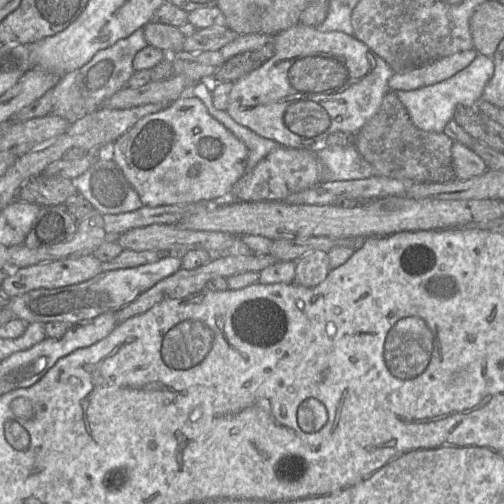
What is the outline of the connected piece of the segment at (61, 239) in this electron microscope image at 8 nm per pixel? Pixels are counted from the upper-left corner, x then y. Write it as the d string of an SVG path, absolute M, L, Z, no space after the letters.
M64 205L42 206L23 245L38 249L67 242L73 238L77 225Z

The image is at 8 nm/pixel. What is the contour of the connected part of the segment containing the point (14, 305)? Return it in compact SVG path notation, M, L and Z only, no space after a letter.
M163 255L157 262L141 266L101 272L90 280L54 289L40 288L9 298L6 308L26 323L68 322L76 324L93 319L106 312L116 312L133 302L139 295L162 279L181 269L178 255Z

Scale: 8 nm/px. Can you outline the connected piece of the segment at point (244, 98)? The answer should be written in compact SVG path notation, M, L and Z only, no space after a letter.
M298 23L274 35L272 43L275 46L274 56L266 60L259 68L233 82L226 112L236 123L248 128L263 138L277 142L281 147L317 149L323 145L327 136L334 132L357 133L376 114L385 95L391 91L388 86L388 81L394 73L392 68L353 35L350 36L340 31L321 32L316 27Z

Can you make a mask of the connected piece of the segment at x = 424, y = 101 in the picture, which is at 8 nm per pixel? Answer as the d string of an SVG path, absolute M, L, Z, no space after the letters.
M477 54L469 66L444 81L416 90L394 92L416 127L428 132L443 132L446 124L453 119L457 105L475 107L482 99L483 90L493 76L494 69L492 57Z

